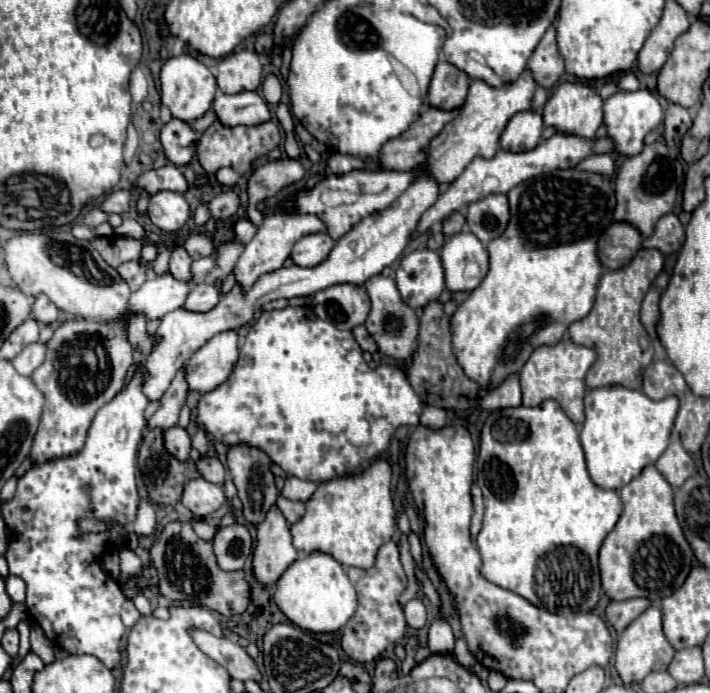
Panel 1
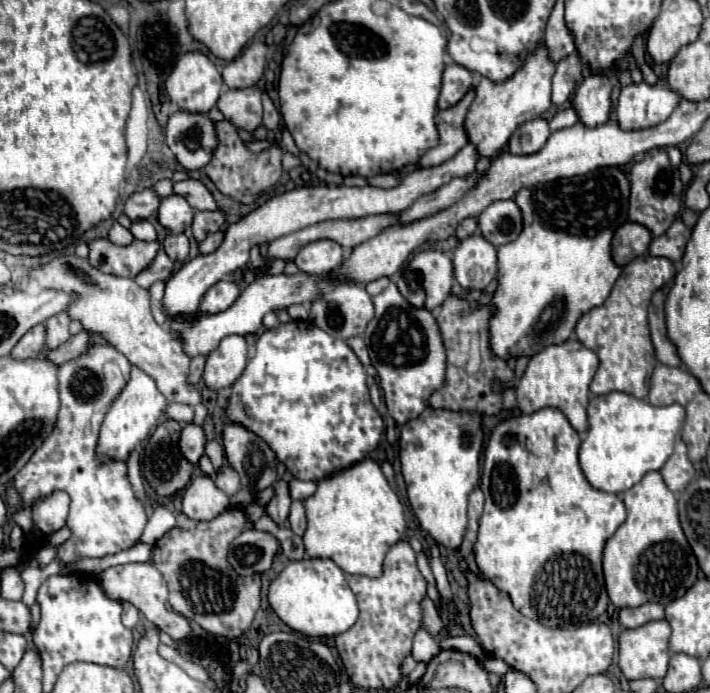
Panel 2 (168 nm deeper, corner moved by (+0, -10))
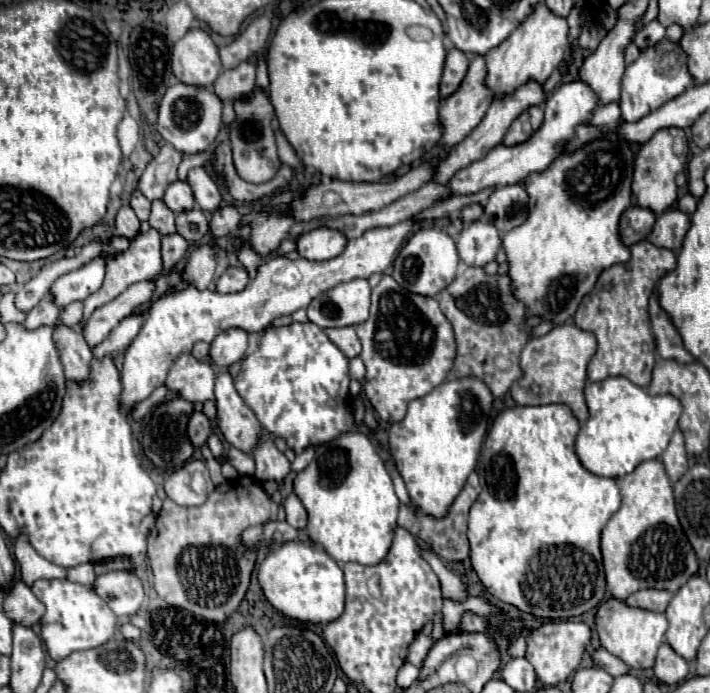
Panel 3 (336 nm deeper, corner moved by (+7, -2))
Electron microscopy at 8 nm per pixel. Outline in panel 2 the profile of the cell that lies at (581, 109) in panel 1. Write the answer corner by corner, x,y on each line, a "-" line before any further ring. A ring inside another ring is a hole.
592,72
584,78
574,94
574,108
586,126
602,126
612,112
612,82
600,72

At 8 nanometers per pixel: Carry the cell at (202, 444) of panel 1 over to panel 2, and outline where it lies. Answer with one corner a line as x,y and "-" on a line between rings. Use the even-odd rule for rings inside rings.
216,440
208,442
208,444
206,444
206,456
212,460
214,468
218,470
218,468
224,464
224,448
222,448
222,444
216,442

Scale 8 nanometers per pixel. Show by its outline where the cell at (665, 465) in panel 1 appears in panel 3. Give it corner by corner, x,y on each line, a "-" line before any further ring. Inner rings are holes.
675,430
667,450
661,454
661,462
671,482
677,482
687,472
687,454
685,454
681,430

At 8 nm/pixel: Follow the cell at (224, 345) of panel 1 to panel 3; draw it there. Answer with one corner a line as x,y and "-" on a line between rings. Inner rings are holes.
229,328
221,332
213,342
209,350
209,358
219,368
229,368
231,364
239,362
247,350
247,332
239,328

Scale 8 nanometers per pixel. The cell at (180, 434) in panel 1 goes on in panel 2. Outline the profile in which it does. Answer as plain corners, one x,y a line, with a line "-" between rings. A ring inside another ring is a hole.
184,424
182,436
180,436
180,450
182,450
184,458
188,458
192,464
196,464
200,460
200,456
204,454
204,444
206,444
206,436
204,436
202,426

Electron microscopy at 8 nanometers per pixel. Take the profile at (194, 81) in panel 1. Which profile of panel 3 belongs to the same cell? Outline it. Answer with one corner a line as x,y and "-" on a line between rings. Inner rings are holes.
189,30
173,48
171,68
179,82
211,88
223,66
211,36
203,30

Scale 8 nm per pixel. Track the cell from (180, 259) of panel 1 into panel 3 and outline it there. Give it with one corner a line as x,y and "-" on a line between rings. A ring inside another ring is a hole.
155,200
151,206
151,216
149,216
149,226
155,228
161,236
175,234
175,214
161,202

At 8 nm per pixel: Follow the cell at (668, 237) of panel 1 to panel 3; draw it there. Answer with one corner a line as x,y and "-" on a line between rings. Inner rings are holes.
671,208
657,218
647,240
659,248
667,248
677,254
687,230
689,230
689,216
677,208

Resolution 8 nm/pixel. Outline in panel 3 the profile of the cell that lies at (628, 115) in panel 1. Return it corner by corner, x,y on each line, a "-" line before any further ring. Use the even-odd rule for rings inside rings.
663,40
657,46
643,50
641,56
633,64
627,66
627,70
621,78
621,98
619,98
621,118
627,122
635,122
635,120
643,118
651,110
657,110
671,98
679,96
691,82
693,80
687,74
687,58
677,48
677,44

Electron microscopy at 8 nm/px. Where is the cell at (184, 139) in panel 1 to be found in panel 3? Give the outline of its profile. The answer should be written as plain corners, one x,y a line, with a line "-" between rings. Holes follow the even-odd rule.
177,82
165,92
159,104
157,130
165,142
175,146
175,150
179,150
181,154
199,154
211,150
219,128
221,128
221,100
209,88
199,90
195,86
183,86
181,82

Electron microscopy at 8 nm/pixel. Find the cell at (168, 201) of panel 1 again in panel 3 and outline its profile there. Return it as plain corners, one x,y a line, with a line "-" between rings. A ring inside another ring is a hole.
173,182
171,186
167,186
165,190
165,196
163,196
163,202
167,204
169,210
173,210
175,214
181,214
185,210
191,210
195,206
195,200
193,200
193,192
189,188
187,182

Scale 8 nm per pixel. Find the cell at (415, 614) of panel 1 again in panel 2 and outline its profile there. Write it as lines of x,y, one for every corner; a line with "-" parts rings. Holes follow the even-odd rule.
424,628
416,632
414,636
414,648
412,648
412,658
416,662
430,662
436,654
440,652
440,644
436,638
432,638

